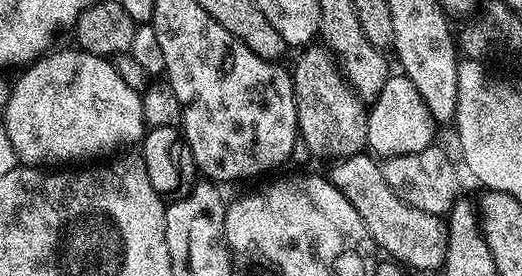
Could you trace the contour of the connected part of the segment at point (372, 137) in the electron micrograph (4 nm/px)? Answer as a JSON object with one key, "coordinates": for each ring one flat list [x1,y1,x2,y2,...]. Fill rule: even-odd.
{"coordinates":[[404,73,390,74,387,85,383,85,383,93,379,93,379,97,372,100,368,112,368,150,374,156,386,160,407,153,419,153,423,149,434,146,435,121,423,99,419,97,419,91]]}

